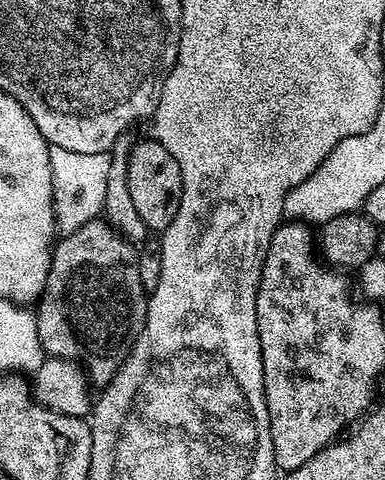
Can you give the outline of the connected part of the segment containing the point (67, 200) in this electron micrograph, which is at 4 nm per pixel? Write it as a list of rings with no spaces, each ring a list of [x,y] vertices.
[[[66,147],[50,148],[52,172],[52,198],[56,228],[61,234],[78,231],[86,223],[97,220],[103,214],[106,199],[106,175],[110,175],[111,156],[108,153],[82,155],[78,151],[66,151]]]

